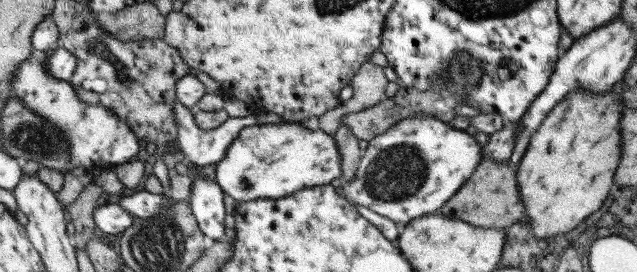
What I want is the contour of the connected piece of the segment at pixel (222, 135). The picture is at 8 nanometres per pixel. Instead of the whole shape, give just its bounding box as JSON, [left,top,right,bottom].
[172,99,257,166]

